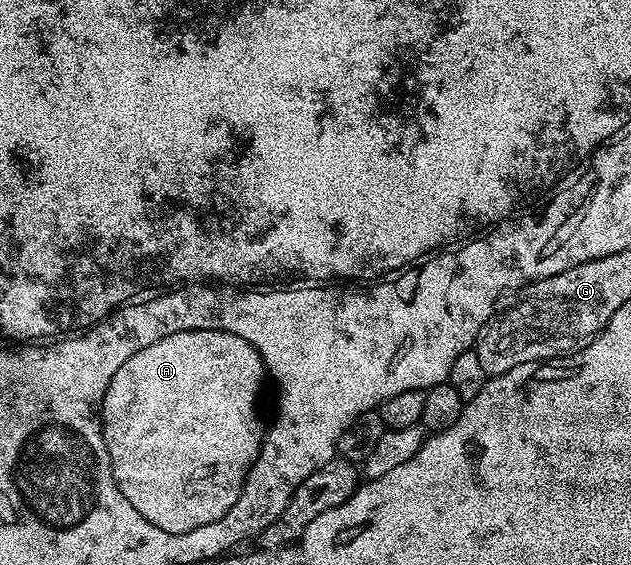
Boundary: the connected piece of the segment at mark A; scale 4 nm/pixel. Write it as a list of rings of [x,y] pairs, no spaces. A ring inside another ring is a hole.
[[[179,331],[131,355],[131,359],[127,359],[127,363],[123,363],[119,371],[115,371],[115,379],[111,379],[101,404],[101,434],[107,447],[107,455],[111,459],[113,478],[119,491],[123,491],[123,499],[127,499],[127,503],[131,503],[131,507],[135,507],[135,511],[139,511],[139,515],[147,519],[147,523],[155,523],[155,527],[171,531],[175,535],[183,535],[187,531],[195,531],[195,527],[203,527],[207,523],[223,519],[223,515],[227,515],[227,511],[235,507],[235,499],[239,499],[245,486],[245,477],[261,454],[263,425],[261,429],[257,404],[261,401],[261,388],[264,387],[265,381],[267,385],[265,364],[259,351],[251,347],[247,339],[227,331]]]

